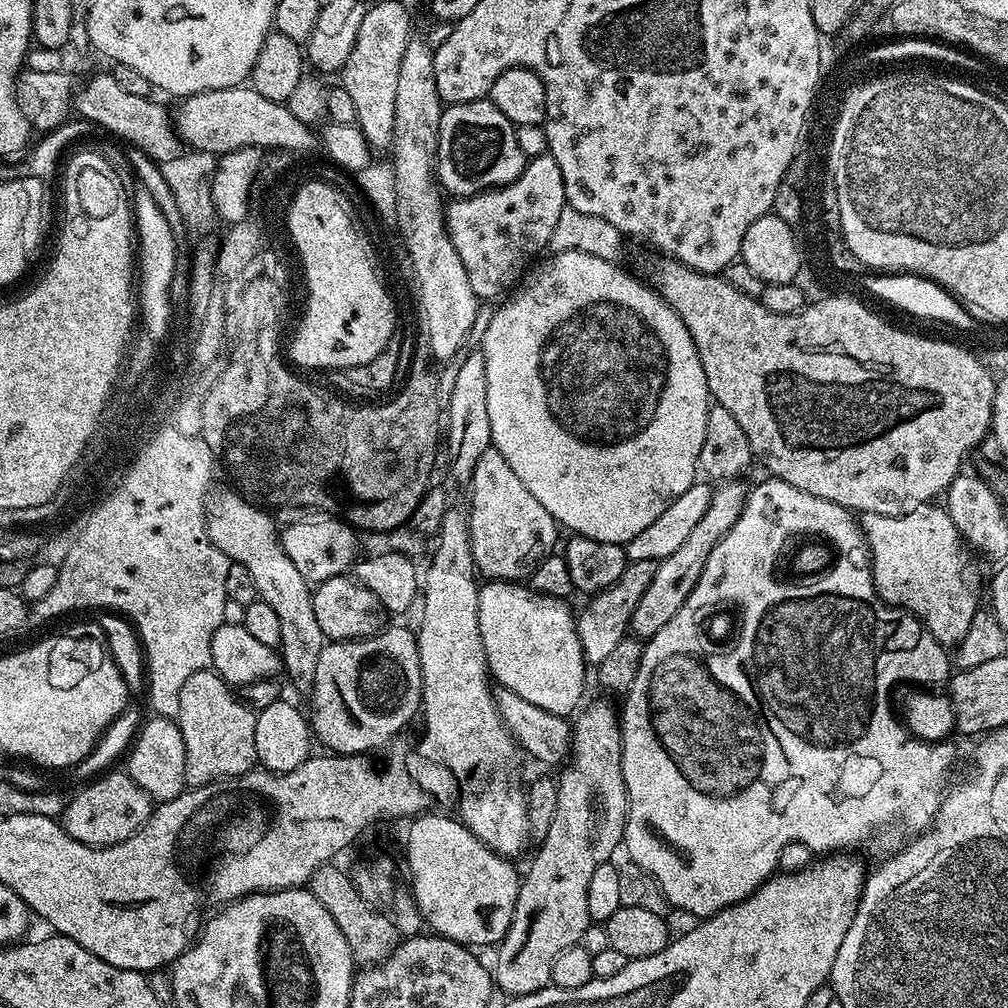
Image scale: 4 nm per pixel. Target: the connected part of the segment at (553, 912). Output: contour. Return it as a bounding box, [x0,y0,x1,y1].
[494,704,628,997]

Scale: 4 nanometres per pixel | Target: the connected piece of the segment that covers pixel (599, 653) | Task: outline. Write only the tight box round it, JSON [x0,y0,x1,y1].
[576,562,656,665]

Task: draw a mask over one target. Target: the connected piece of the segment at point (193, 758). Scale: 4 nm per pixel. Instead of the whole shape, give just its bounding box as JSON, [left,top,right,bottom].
[178,670,257,785]

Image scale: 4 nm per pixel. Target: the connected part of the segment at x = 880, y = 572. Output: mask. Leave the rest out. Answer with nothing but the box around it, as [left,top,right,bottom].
[866,507,982,646]

